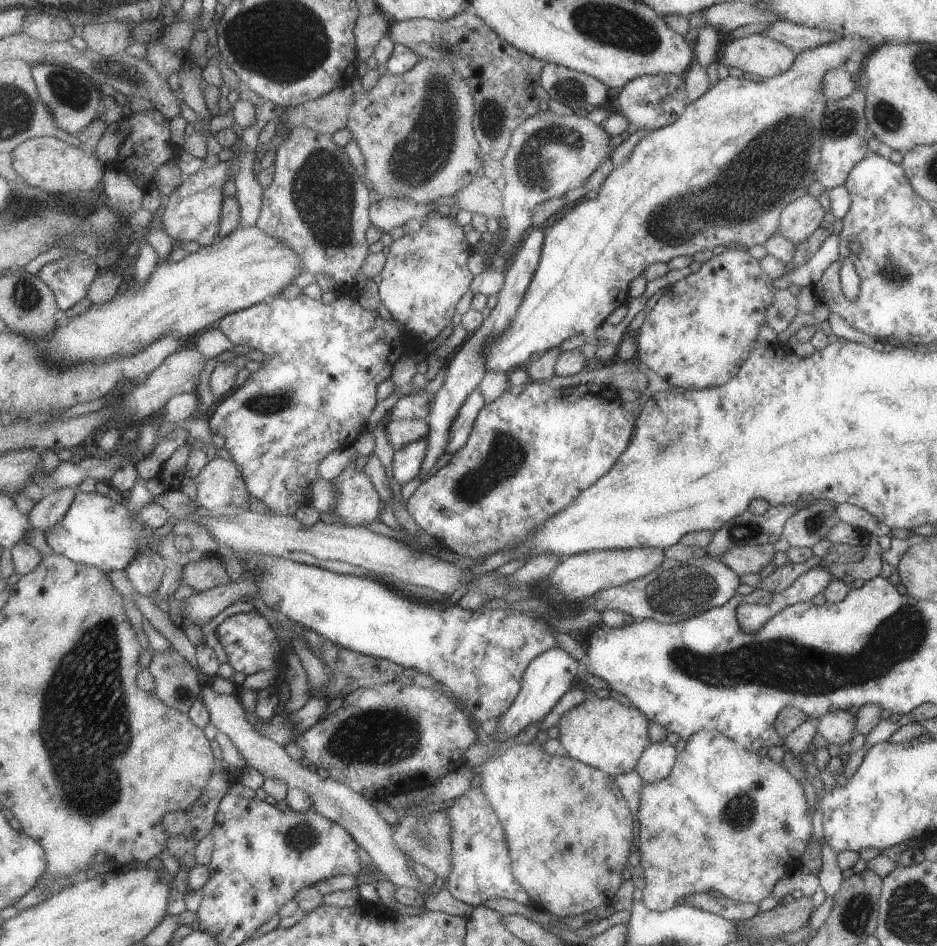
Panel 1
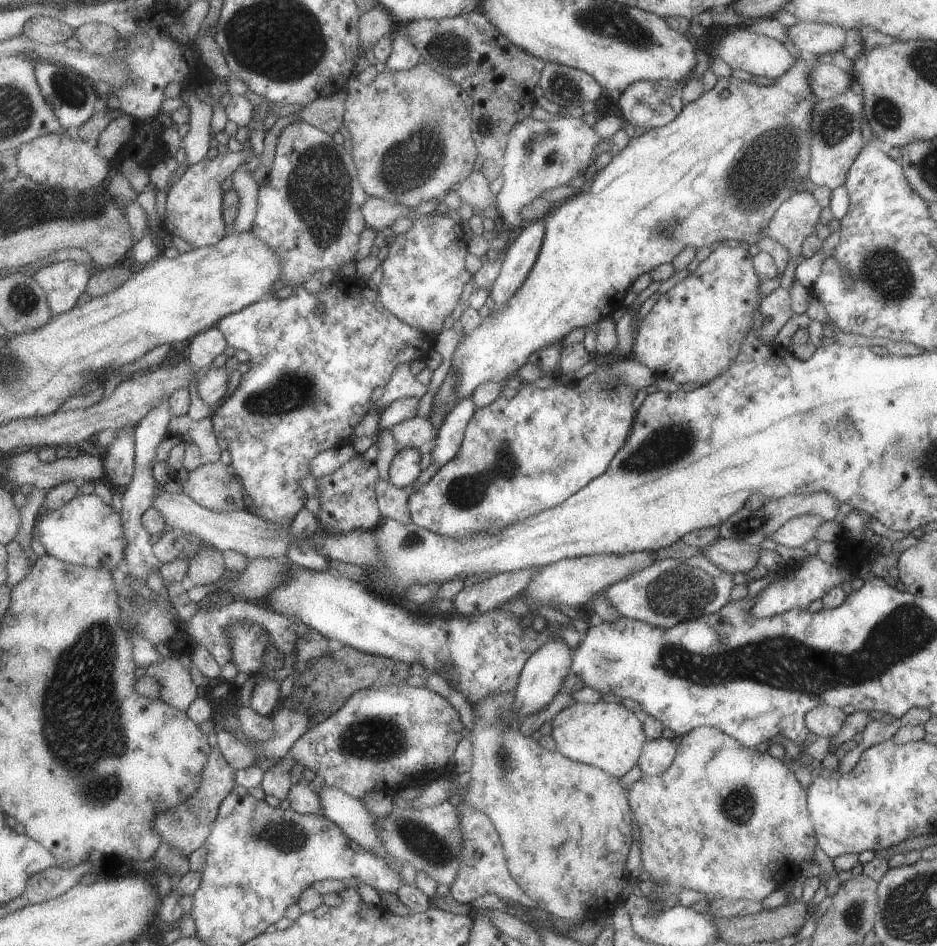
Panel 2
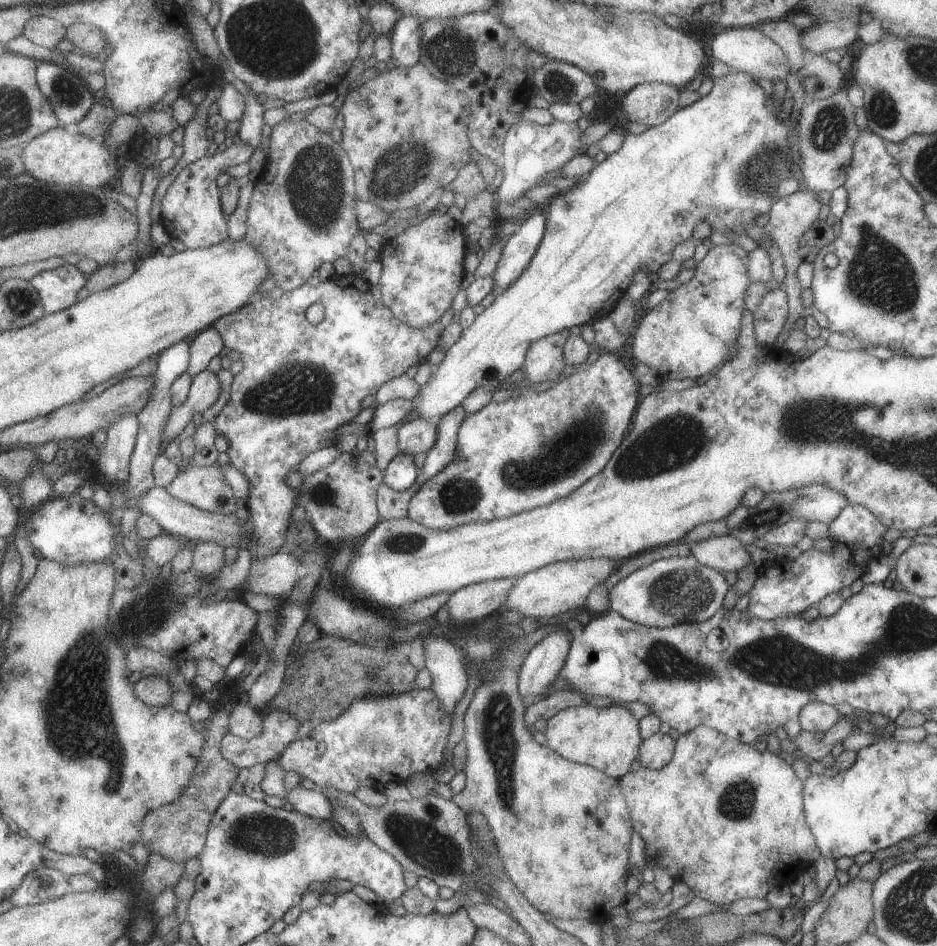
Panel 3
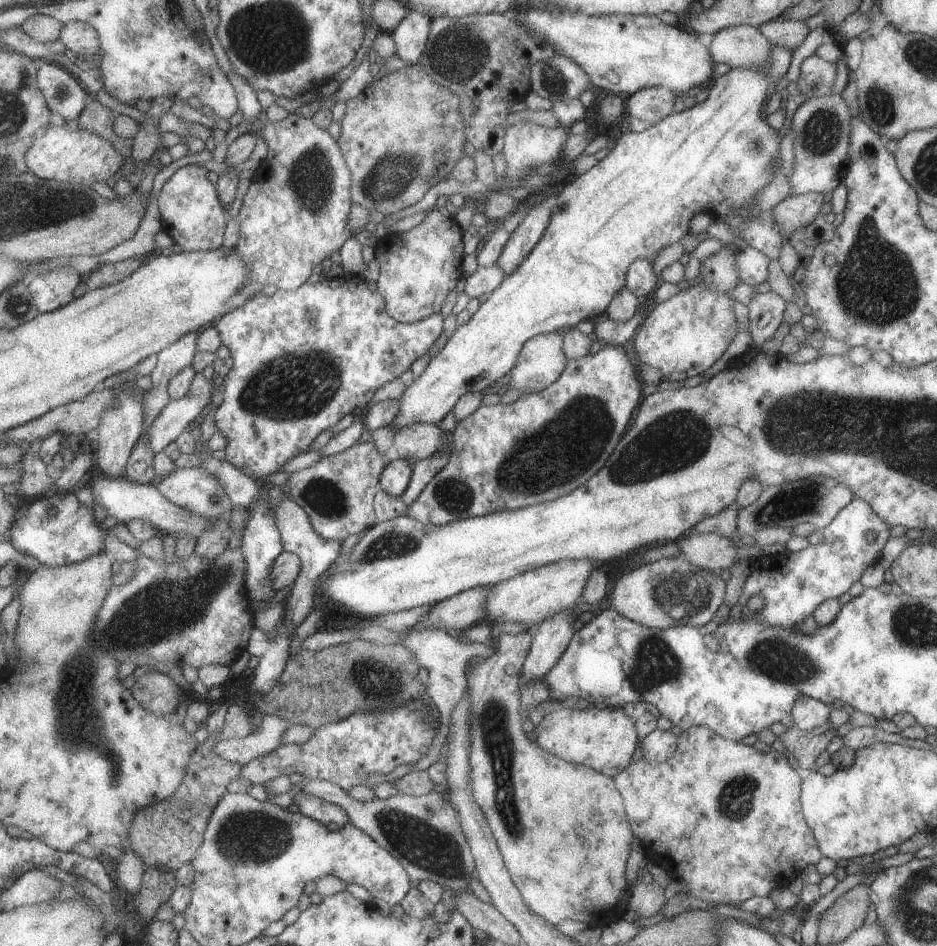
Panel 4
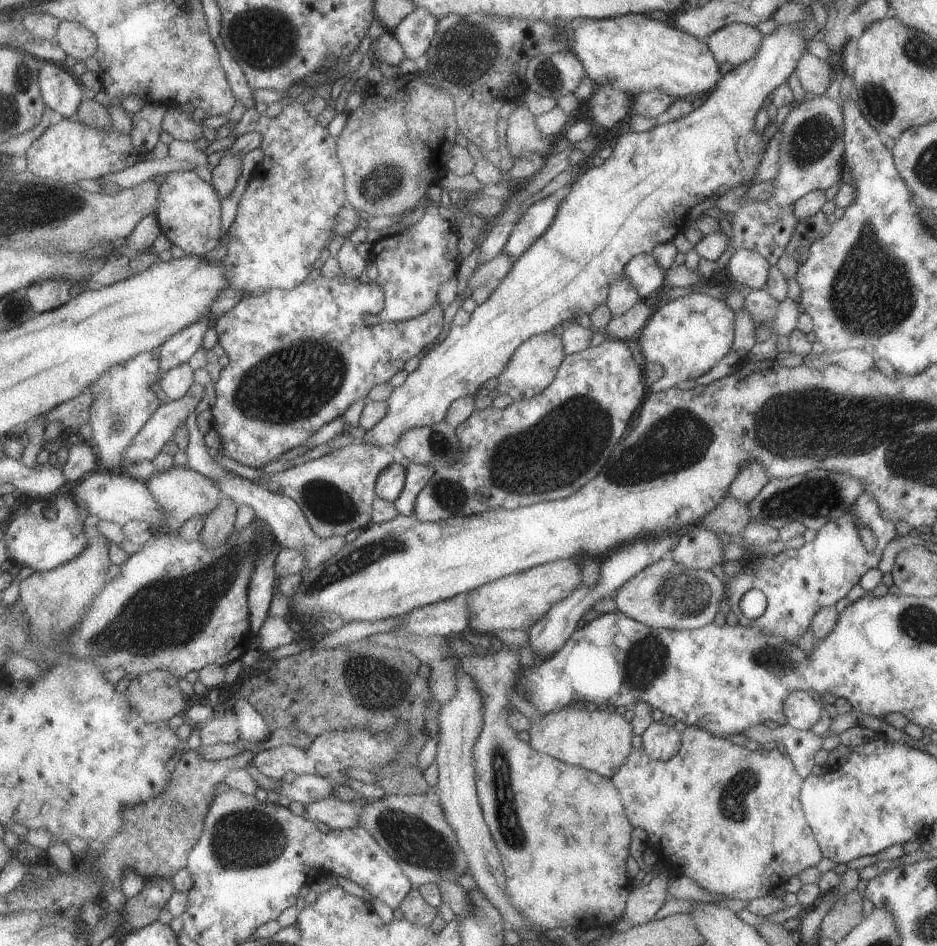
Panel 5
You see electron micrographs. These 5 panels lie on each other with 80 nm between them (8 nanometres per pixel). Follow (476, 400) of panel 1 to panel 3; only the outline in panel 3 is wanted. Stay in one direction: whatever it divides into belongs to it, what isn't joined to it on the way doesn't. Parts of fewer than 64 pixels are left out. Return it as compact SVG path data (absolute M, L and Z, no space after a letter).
M460 405L440 418L437 444L427 453L425 464L421 468L421 474L417 480L417 485L419 483L423 484L427 479L433 478L450 462L453 462L455 455L458 453L460 428L467 415L466 408Z

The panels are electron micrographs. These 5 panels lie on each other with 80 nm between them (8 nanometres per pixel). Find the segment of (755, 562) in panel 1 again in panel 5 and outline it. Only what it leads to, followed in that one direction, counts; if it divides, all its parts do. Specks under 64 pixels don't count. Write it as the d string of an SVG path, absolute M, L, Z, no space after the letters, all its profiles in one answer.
M689 525L678 534L672 560L689 569L711 569L723 563L723 542L711 530Z

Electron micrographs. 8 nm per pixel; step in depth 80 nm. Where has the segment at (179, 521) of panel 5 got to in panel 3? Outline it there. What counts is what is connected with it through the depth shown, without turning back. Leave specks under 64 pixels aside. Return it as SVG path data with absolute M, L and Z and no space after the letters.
M219 463L210 467L188 467L179 472L166 489L204 511L224 515L237 512L239 498Z

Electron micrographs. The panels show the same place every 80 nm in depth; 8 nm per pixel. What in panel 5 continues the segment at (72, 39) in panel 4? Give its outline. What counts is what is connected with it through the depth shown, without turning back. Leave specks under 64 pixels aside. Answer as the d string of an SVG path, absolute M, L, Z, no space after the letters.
M61 21L55 40L76 61L84 62L97 55L98 42L95 34L79 22Z

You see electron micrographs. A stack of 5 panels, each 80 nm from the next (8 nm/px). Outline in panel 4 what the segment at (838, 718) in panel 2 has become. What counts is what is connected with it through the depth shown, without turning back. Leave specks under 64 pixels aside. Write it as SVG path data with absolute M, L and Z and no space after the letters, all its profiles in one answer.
M801 696L801 698L793 700L793 707L789 712L793 727L801 731L812 732L816 726L828 722L829 710L831 710L829 707L826 703L807 696Z

